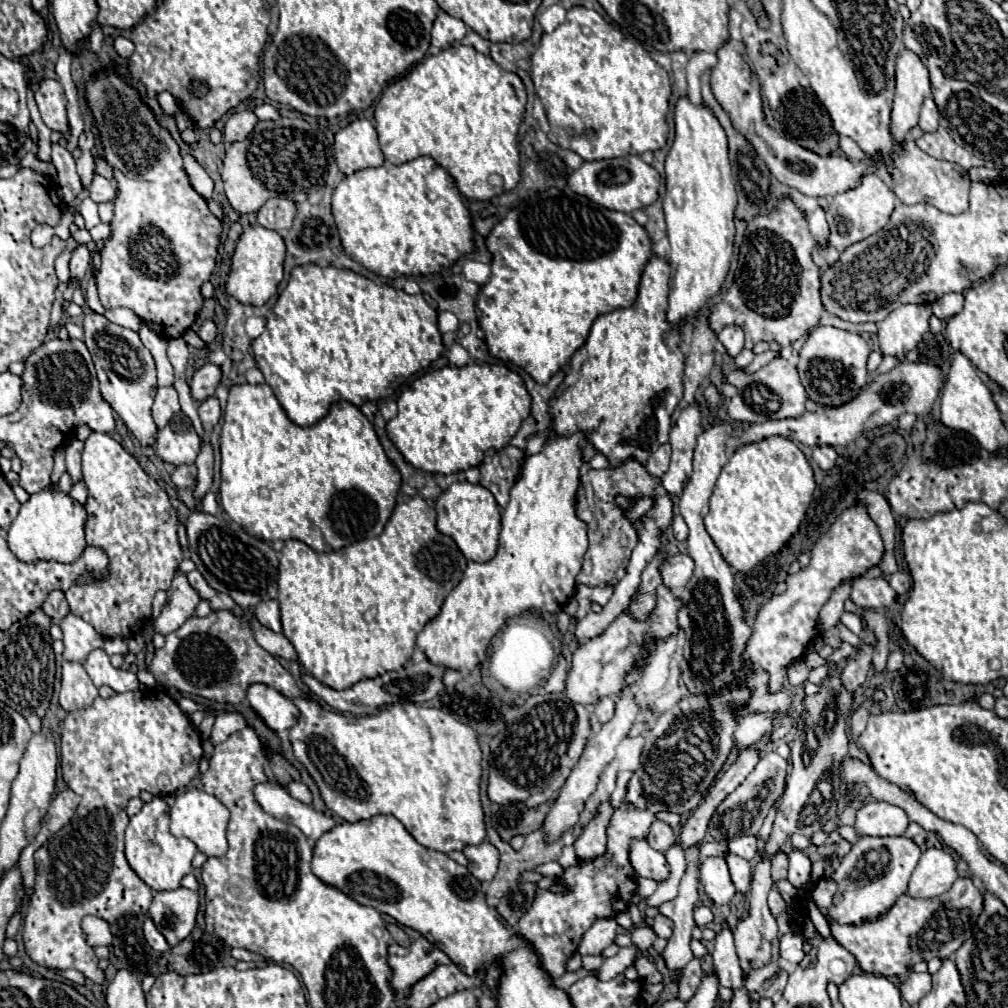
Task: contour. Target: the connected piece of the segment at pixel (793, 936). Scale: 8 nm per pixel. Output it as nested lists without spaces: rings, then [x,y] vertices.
[[[794,932],[785,934],[780,939],[780,955],[781,969],[791,974],[805,956],[802,938]]]

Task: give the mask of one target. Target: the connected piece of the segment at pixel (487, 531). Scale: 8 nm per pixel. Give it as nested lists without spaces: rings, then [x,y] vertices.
[[[467,480],[453,482],[435,500],[435,512],[437,530],[451,536],[467,560],[487,562],[495,556],[497,538],[501,530],[501,510],[487,488],[483,488],[481,484],[471,484]]]

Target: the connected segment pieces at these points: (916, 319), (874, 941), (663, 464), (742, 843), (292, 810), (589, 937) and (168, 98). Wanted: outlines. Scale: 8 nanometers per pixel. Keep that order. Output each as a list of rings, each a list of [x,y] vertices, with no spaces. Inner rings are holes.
[[[901,304],[879,324],[879,344],[883,354],[903,356],[909,350],[915,350],[923,334],[929,330],[931,304]]]
[[[957,878],[953,888],[945,892],[943,896],[929,898],[929,900],[911,900],[907,894],[903,894],[895,908],[883,916],[883,920],[873,920],[871,924],[861,924],[861,926],[837,926],[831,924],[833,936],[857,958],[857,964],[869,972],[869,974],[881,974],[881,976],[905,976],[907,970],[913,968],[913,964],[921,960],[931,960],[935,956],[949,958],[973,932],[973,926],[983,910],[983,896],[979,888],[973,884],[971,878]]]
[[[663,444],[657,452],[653,452],[649,456],[649,460],[645,462],[645,470],[655,476],[655,478],[661,478],[667,468],[669,468],[669,456],[671,456],[671,446],[669,444]]]
[[[739,836],[731,840],[729,852],[735,852],[745,860],[753,860],[757,856],[757,836]]]
[[[273,782],[257,784],[253,788],[253,796],[267,814],[271,814],[281,822],[297,826],[311,840],[317,840],[323,832],[335,826],[333,818],[327,818],[325,814],[317,812],[313,806],[301,804],[299,800],[291,798],[289,792],[279,784]]]
[[[599,918],[595,924],[583,934],[583,940],[579,944],[579,954],[601,954],[603,948],[613,944],[615,934],[617,934],[617,922],[615,918]]]
[[[161,92],[159,94],[159,104],[161,104],[161,108],[163,108],[165,114],[177,114],[177,110],[179,110],[177,100],[169,92]]]

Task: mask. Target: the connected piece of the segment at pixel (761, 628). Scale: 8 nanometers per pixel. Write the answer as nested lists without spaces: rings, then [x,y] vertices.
[[[863,504],[847,508],[831,528],[817,540],[811,550],[811,564],[787,578],[785,594],[773,596],[757,612],[753,624],[753,636],[745,648],[745,660],[749,666],[763,668],[771,674],[771,690],[777,692],[783,688],[785,670],[793,660],[803,658],[805,648],[813,638],[817,638],[817,612],[827,602],[831,592],[849,578],[859,578],[871,566],[879,564],[883,556],[883,540],[877,524],[867,514]]]

